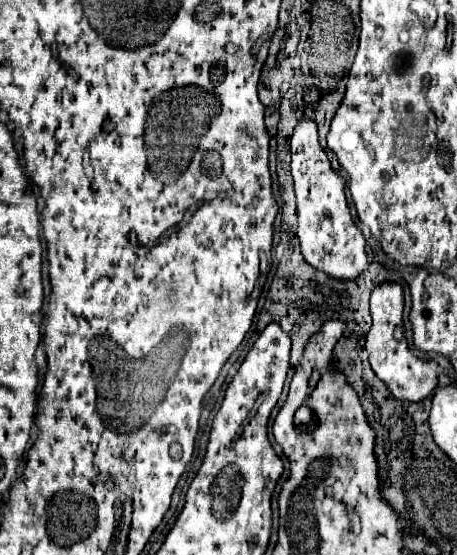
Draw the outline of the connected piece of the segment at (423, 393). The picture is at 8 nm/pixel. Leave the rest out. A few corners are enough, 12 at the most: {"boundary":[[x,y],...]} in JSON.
{"boundary":[[403,288],[371,294],[369,364],[397,400],[421,402],[437,388],[437,362],[399,348]]}

